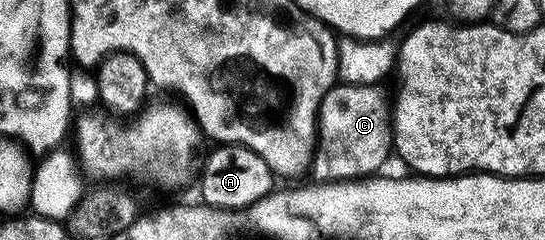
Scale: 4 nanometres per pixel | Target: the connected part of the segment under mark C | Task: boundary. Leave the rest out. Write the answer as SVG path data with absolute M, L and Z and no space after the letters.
M335 84L324 96L322 107L318 110L318 136L314 151L314 165L312 174L318 182L345 182L347 180L361 180L377 175L378 170L394 150L394 123L392 121L392 102L386 99L386 94L378 84L361 87L360 92L342 94L343 87Z

